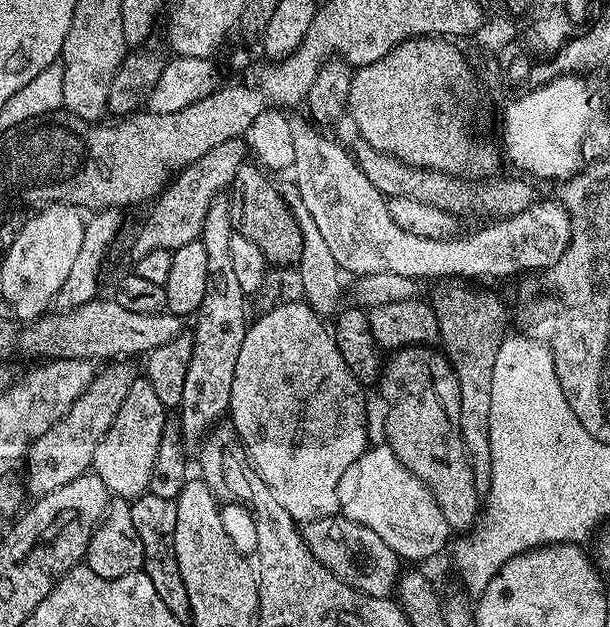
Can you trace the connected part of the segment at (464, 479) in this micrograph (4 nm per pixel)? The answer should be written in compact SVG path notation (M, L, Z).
M403 347L396 351L384 365L380 386L386 400L385 442L393 448L394 454L403 467L407 468L419 480L430 488L437 500L441 514L445 517L448 529L455 532L466 532L478 521L481 508L481 496L476 492L472 466L465 452L464 438L461 436L460 420L460 389L457 386L456 374L448 359L430 347Z

